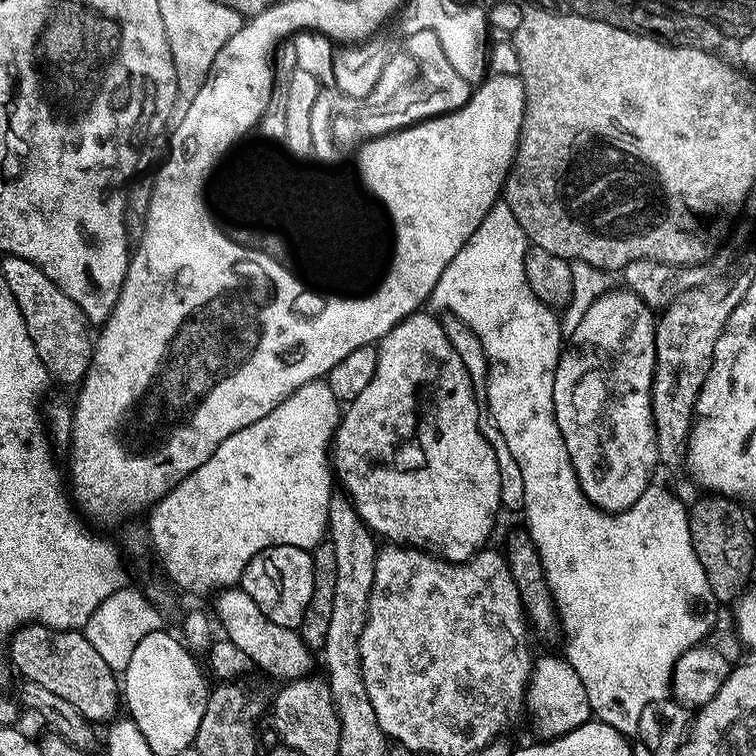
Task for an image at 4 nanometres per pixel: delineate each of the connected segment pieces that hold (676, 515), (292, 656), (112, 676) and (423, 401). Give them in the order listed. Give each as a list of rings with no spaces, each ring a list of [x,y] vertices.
[[[497,202],[486,214],[486,218],[482,218],[478,230],[474,230],[474,234],[464,243],[462,250],[458,250],[458,254],[454,254],[450,266],[446,266],[446,270],[442,270],[442,278],[438,278],[438,282],[434,286],[430,304],[431,307],[437,308],[437,310],[435,309],[437,313],[453,312],[480,339],[480,344],[484,347],[484,356],[488,359],[489,364],[486,412],[487,415],[488,412],[492,415],[492,420],[496,423],[496,428],[500,431],[505,446],[508,447],[505,448],[507,455],[512,456],[514,462],[518,462],[518,470],[522,470],[522,486],[526,486],[522,515],[524,515],[525,522],[528,523],[526,525],[528,537],[532,539],[540,555],[540,561],[544,567],[544,577],[552,591],[552,601],[556,604],[556,615],[562,632],[564,628],[563,653],[566,655],[569,666],[578,674],[578,678],[582,678],[582,686],[586,686],[586,698],[592,707],[593,717],[602,721],[606,726],[614,726],[614,730],[618,730],[622,735],[632,738],[635,737],[635,732],[639,730],[640,723],[644,720],[644,711],[652,703],[651,708],[657,702],[664,700],[669,693],[670,677],[678,658],[699,645],[705,639],[703,636],[711,630],[712,623],[716,620],[716,612],[712,609],[712,603],[714,603],[712,587],[708,581],[706,570],[692,545],[692,535],[688,525],[689,509],[686,504],[684,508],[682,501],[672,499],[666,489],[657,488],[657,486],[648,487],[632,506],[615,514],[605,514],[584,496],[568,457],[564,439],[558,430],[558,422],[554,414],[554,378],[562,351],[562,343],[560,344],[560,340],[562,340],[561,317],[541,300],[540,295],[533,290],[532,283],[528,281],[524,263],[529,251],[530,241],[522,230],[522,226],[518,226],[518,218],[514,218],[508,204]]]
[[[239,586],[223,589],[217,596],[220,597],[216,600],[214,616],[216,620],[220,619],[224,627],[223,635],[234,642],[234,646],[238,646],[238,650],[242,650],[253,665],[259,665],[276,676],[284,676],[285,681],[299,680],[313,671],[314,652],[304,644],[297,629],[283,628],[278,626],[278,622],[270,622],[270,618],[258,610],[254,598],[250,598],[250,594],[246,594]]]
[[[29,622],[16,629],[10,637],[6,649],[13,669],[21,672],[24,680],[38,682],[50,694],[58,694],[58,698],[66,698],[74,710],[78,710],[89,722],[104,720],[108,722],[122,708],[122,684],[117,673],[106,666],[102,654],[90,646],[83,631],[54,632],[45,624]]]
[[[421,310],[412,316],[407,316],[390,334],[379,341],[376,348],[378,366],[374,370],[374,378],[370,380],[370,386],[358,394],[343,409],[340,424],[336,428],[336,435],[330,449],[330,464],[334,469],[337,481],[344,483],[347,499],[350,501],[356,513],[364,521],[368,531],[375,534],[381,541],[391,542],[393,545],[411,546],[413,549],[435,550],[440,559],[451,562],[466,561],[471,559],[478,551],[489,542],[488,535],[496,524],[496,512],[501,511],[500,506],[500,467],[498,466],[498,452],[488,445],[486,437],[480,433],[480,412],[482,416],[482,404],[476,401],[472,393],[472,376],[464,365],[462,357],[456,353],[450,337],[444,333],[444,328],[435,320],[435,315],[427,316],[427,311]]]

